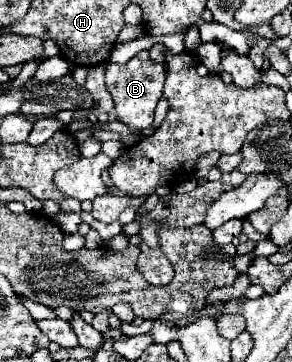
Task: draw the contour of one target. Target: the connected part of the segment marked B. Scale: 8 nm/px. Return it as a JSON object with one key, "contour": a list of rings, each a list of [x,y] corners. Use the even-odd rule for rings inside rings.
{"contour":[[[141,51],[133,59],[129,59],[125,65],[107,63],[105,77],[107,77],[107,91],[113,95],[119,121],[131,127],[133,131],[143,131],[151,127],[153,111],[157,107],[157,101],[161,99],[161,91],[165,83],[165,65],[153,63],[149,59],[149,51]]]}

